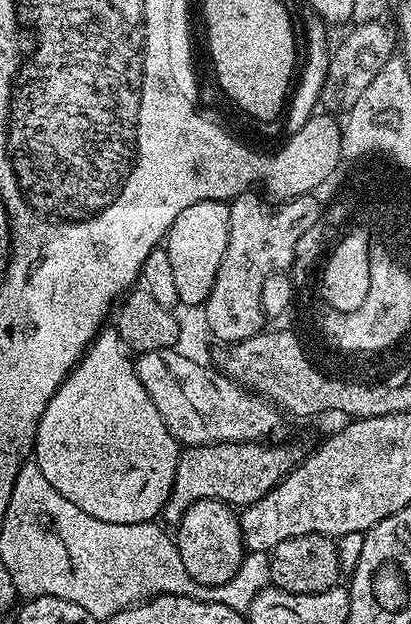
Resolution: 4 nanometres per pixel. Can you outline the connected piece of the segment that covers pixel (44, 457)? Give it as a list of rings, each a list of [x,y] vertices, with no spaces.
[[[103,328],[48,400],[44,416],[38,421],[32,460],[44,472],[44,480],[64,500],[72,500],[76,508],[96,516],[96,520],[128,524],[132,528],[141,522],[155,521],[161,515],[172,492],[179,453],[180,443],[168,432],[156,404],[152,404],[144,384],[140,384],[140,376],[136,376],[131,351],[126,349],[117,330]]]

